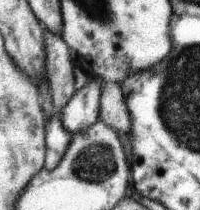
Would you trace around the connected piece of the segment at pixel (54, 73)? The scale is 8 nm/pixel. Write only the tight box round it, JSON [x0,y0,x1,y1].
[46,31,78,110]

